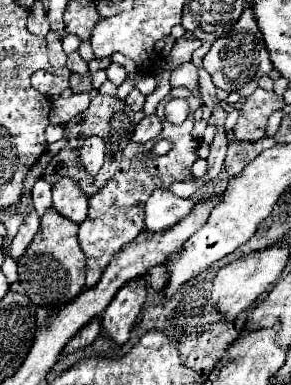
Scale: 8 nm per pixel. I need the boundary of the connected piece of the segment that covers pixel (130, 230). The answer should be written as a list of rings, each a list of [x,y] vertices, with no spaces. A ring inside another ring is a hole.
[[[189,117],[183,125],[173,127],[173,149],[167,155],[153,157],[145,165],[131,165],[131,159],[136,155],[144,155],[150,152],[152,147],[158,142],[157,139],[148,141],[143,145],[129,142],[123,150],[121,165],[111,181],[105,183],[105,187],[89,199],[89,215],[87,219],[79,225],[79,243],[81,249],[87,257],[87,289],[95,287],[97,281],[103,275],[103,269],[109,265],[111,257],[127,243],[131,243],[143,229],[145,229],[145,199],[155,191],[155,189],[169,189],[173,181],[185,181],[191,179],[191,165],[199,159],[197,149],[199,141],[191,135],[193,119]]]

